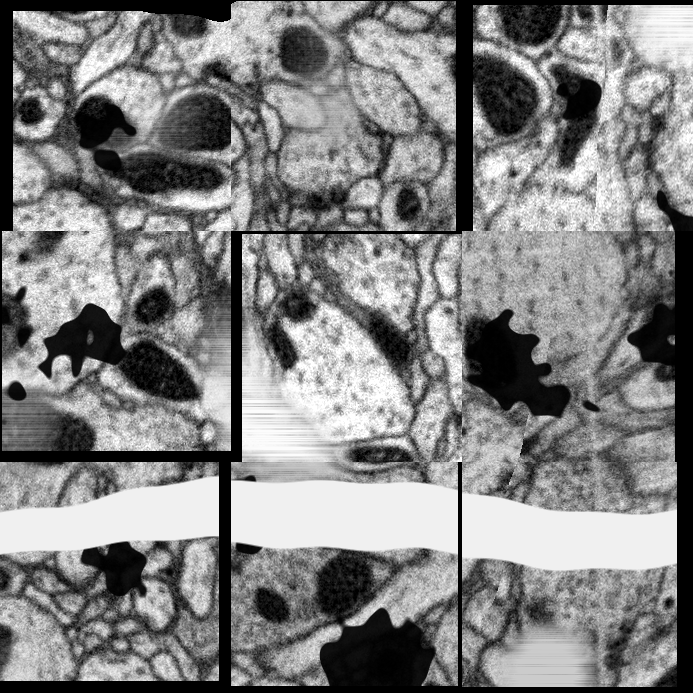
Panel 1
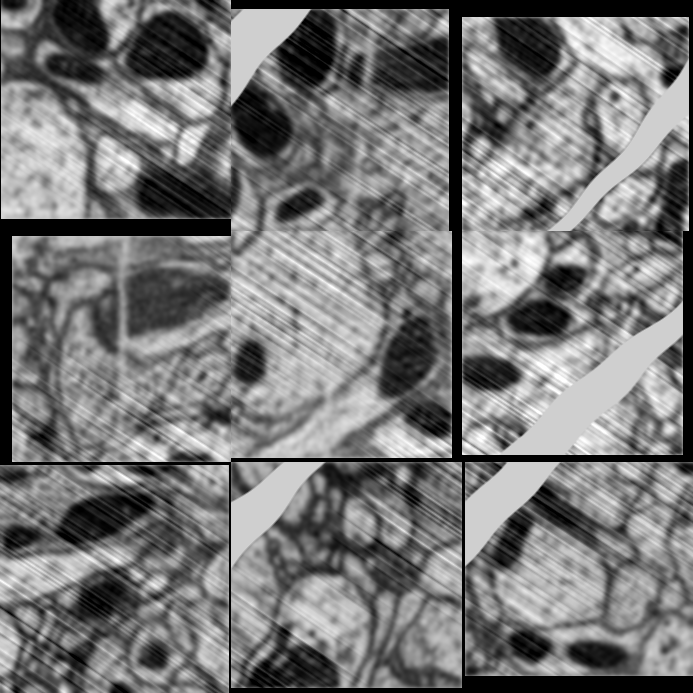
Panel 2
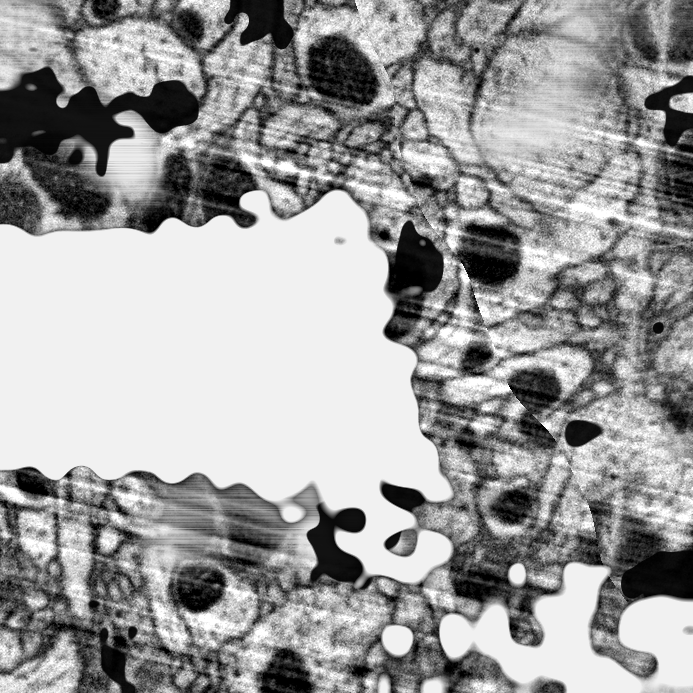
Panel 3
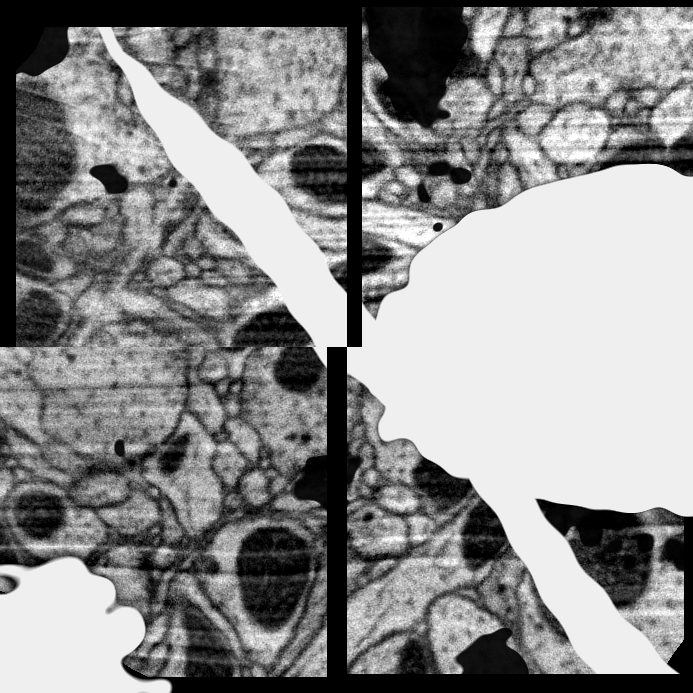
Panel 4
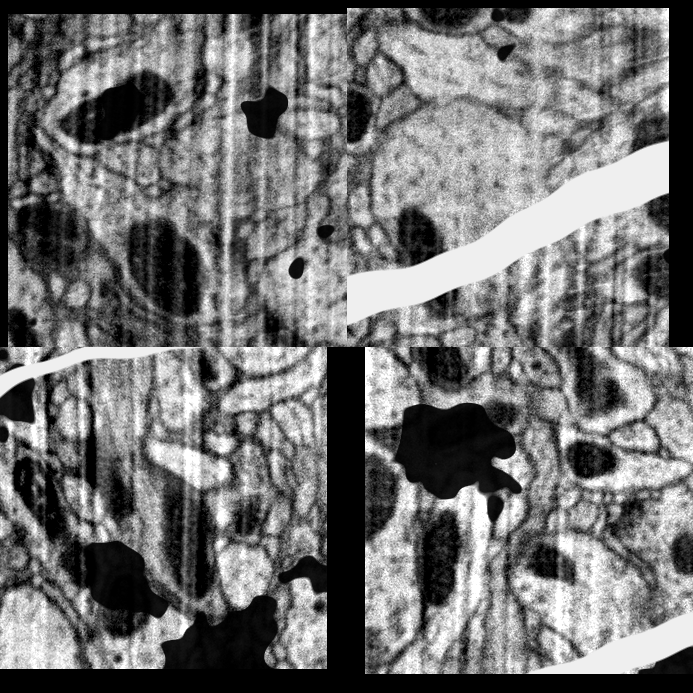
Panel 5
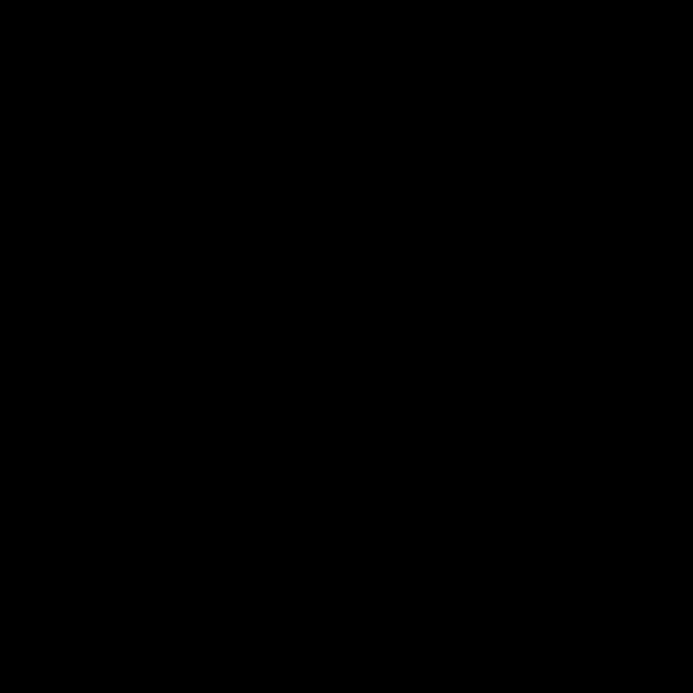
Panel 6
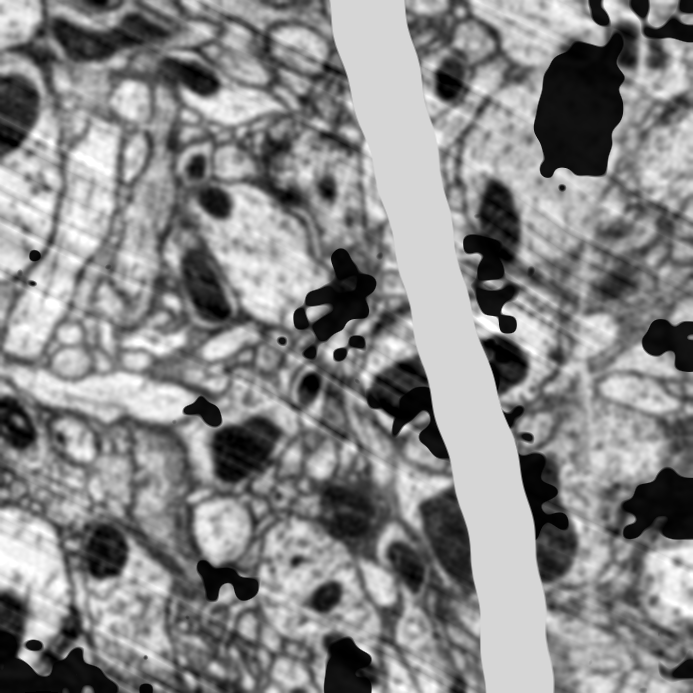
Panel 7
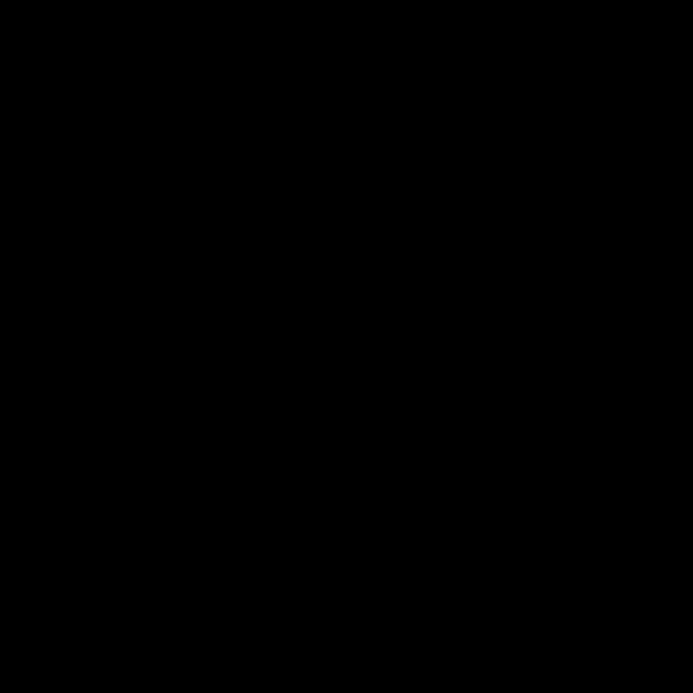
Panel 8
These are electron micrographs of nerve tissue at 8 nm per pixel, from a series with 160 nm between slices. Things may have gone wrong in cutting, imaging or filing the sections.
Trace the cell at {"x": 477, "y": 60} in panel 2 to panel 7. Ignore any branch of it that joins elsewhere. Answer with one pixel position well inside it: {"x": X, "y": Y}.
{"x": 299, "y": 48}

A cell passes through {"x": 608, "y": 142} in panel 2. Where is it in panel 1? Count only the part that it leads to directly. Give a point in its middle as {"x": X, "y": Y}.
{"x": 380, "y": 96}

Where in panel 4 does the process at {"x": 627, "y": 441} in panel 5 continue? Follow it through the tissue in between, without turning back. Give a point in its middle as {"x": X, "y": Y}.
{"x": 253, "y": 485}

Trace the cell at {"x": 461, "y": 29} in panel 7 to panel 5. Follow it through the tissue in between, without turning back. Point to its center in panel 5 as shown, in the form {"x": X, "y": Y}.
{"x": 382, "y": 76}

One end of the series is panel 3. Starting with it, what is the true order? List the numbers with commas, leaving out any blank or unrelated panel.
3, 4, 5, 7, 1, 2

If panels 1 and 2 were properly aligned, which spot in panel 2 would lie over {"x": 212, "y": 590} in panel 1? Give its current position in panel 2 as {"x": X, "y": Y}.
{"x": 416, "y": 507}

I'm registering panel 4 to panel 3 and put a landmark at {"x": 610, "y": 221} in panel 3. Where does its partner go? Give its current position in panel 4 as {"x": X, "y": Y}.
{"x": 129, "y": 333}

